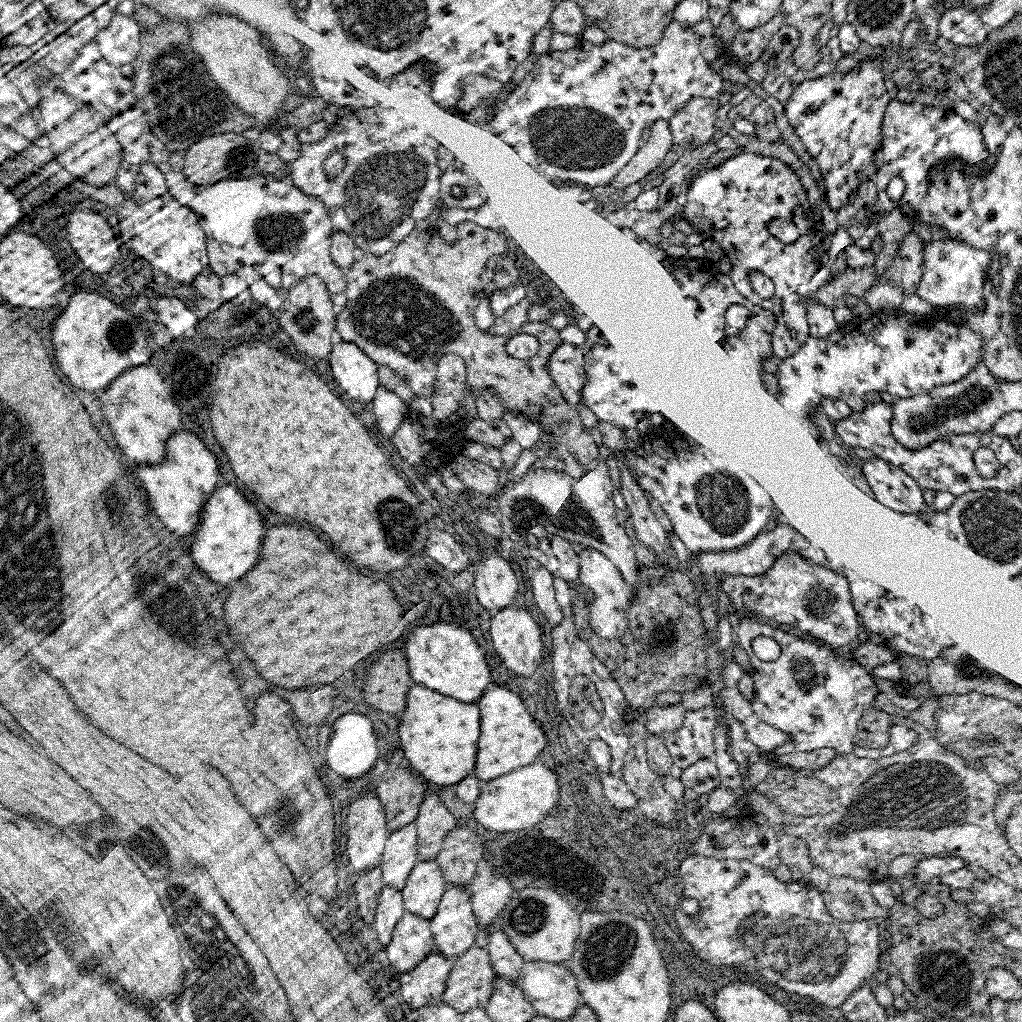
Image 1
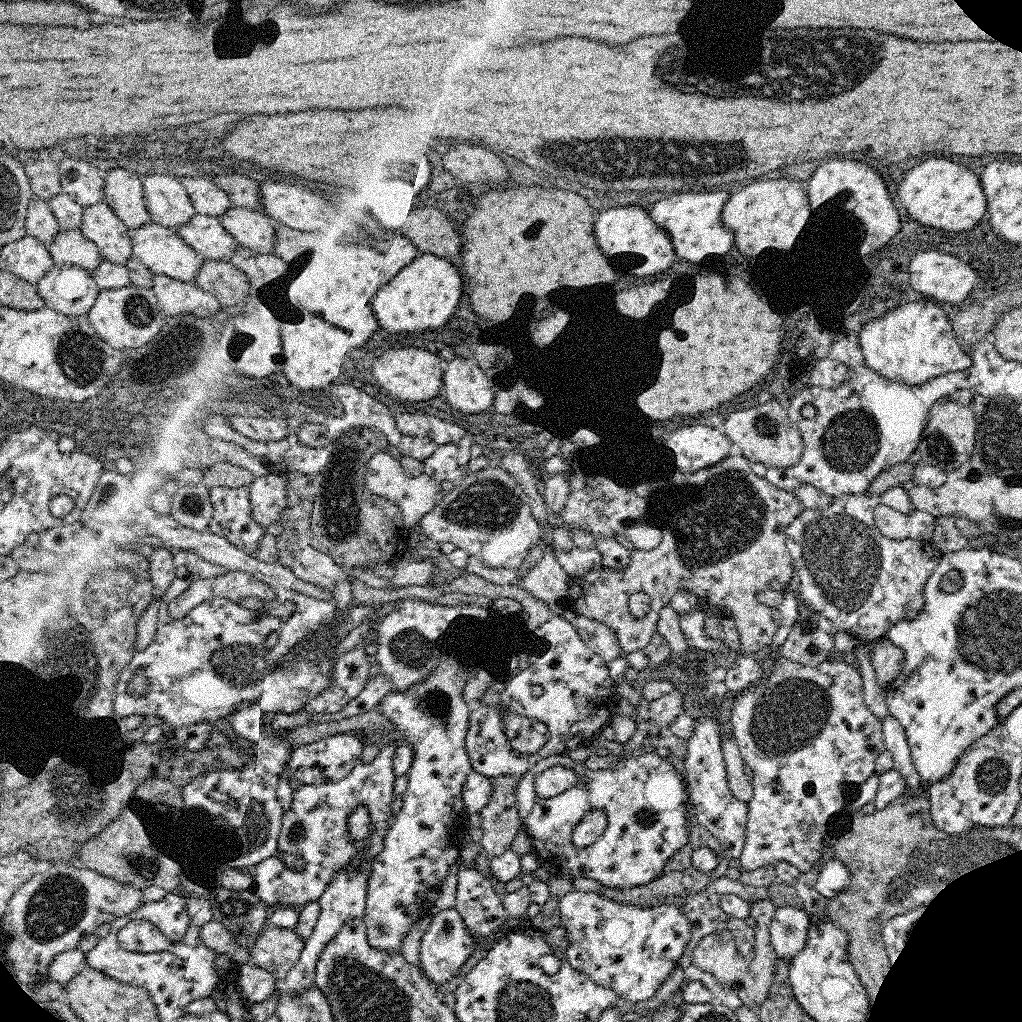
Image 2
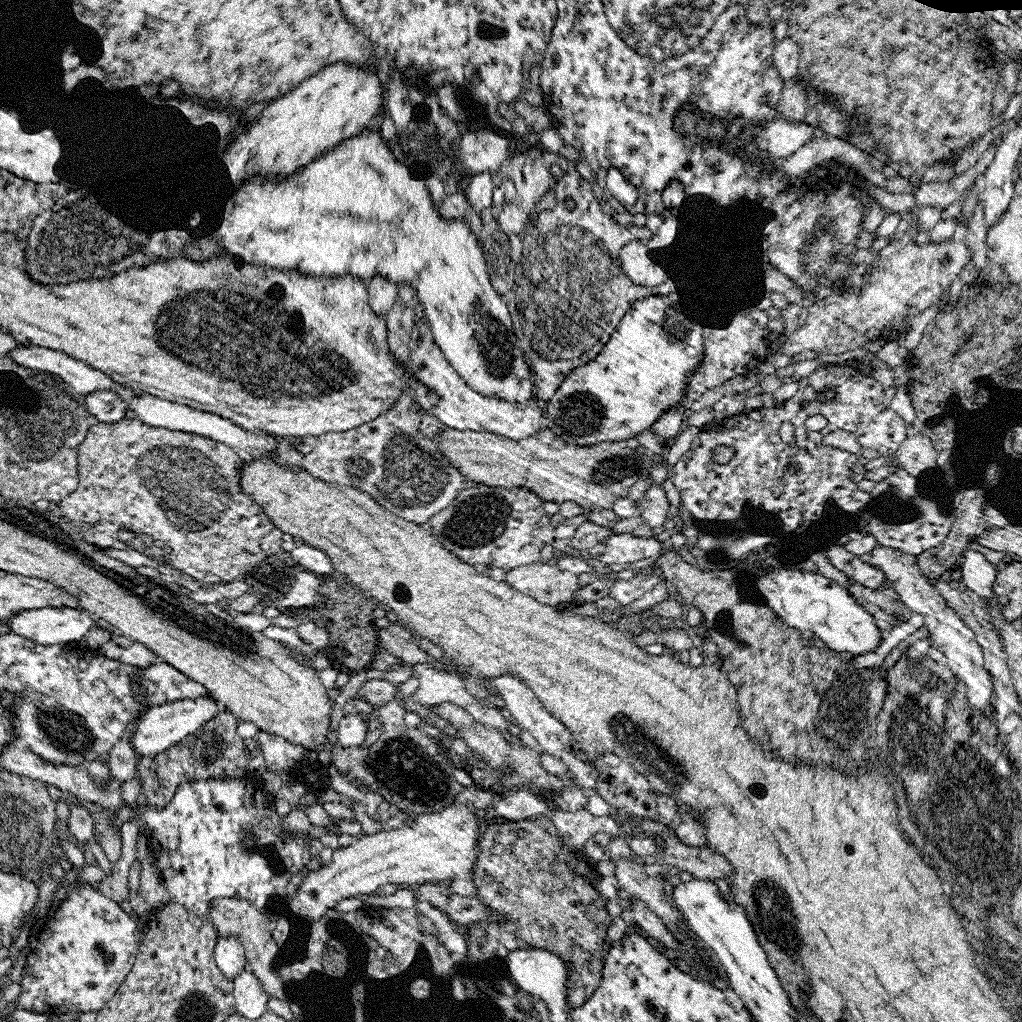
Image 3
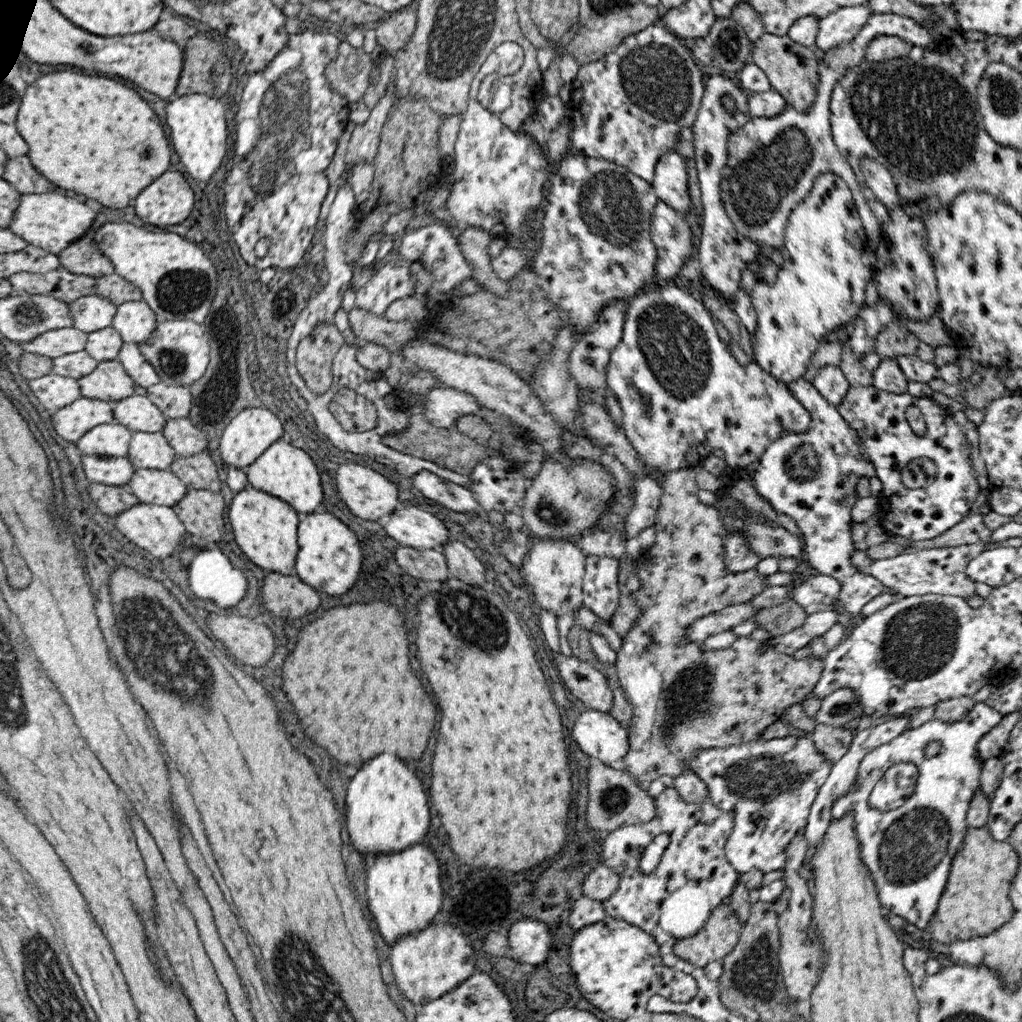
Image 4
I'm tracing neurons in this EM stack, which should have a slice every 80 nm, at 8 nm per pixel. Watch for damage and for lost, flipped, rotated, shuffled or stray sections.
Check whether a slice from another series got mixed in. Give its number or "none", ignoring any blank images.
3

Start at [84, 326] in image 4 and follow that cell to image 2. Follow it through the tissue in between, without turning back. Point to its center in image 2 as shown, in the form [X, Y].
[31, 261]

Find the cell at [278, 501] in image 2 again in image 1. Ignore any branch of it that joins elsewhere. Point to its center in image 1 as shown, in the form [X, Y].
[659, 721]

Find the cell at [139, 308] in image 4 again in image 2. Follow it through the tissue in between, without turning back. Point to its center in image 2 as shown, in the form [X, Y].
[68, 291]

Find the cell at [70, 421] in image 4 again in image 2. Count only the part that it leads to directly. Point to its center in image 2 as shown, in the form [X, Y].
[123, 192]

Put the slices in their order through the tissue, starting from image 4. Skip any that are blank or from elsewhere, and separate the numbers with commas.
4, 1, 2

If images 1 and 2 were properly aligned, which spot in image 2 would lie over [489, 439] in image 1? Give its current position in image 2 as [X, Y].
[575, 521]

